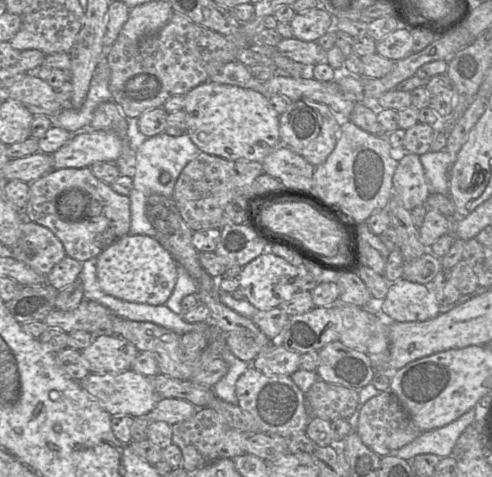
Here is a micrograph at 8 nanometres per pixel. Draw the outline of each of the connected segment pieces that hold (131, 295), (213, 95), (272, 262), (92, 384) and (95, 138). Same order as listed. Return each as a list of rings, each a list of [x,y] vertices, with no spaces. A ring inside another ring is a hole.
[[[127,234],[114,241],[96,258],[99,286],[113,297],[129,302],[163,305],[174,290],[178,264],[155,237]]]
[[[204,82],[185,95],[187,134],[201,152],[226,160],[262,162],[281,146],[279,116],[266,96],[229,84]]]
[[[264,252],[242,267],[238,280],[248,302],[259,311],[267,311],[290,300],[299,291],[298,277],[297,267]]]
[[[133,370],[108,374],[89,373],[84,379],[76,382],[79,382],[81,387],[96,399],[111,416],[147,417],[160,399],[153,387],[152,378]]]
[[[85,128],[52,154],[54,169],[84,168],[104,161],[113,162],[123,153],[123,140],[112,131]]]

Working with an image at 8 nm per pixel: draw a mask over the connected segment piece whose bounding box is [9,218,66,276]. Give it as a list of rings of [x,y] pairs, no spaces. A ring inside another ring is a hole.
[[[24,218],[21,236],[10,249],[10,255],[46,276],[65,256],[65,249],[54,233]]]

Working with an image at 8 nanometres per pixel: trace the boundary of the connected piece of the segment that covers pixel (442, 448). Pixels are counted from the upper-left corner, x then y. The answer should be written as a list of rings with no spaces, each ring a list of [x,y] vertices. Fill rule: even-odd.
[[[473,408],[448,425],[422,431],[415,440],[398,450],[392,451],[389,455],[405,460],[426,453],[435,454],[440,458],[450,456],[457,439],[474,422],[475,417],[476,411]]]

